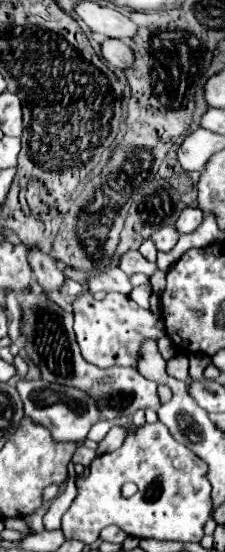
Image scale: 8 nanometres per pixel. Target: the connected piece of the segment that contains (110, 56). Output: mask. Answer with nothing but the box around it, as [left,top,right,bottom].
[101,38,134,67]

